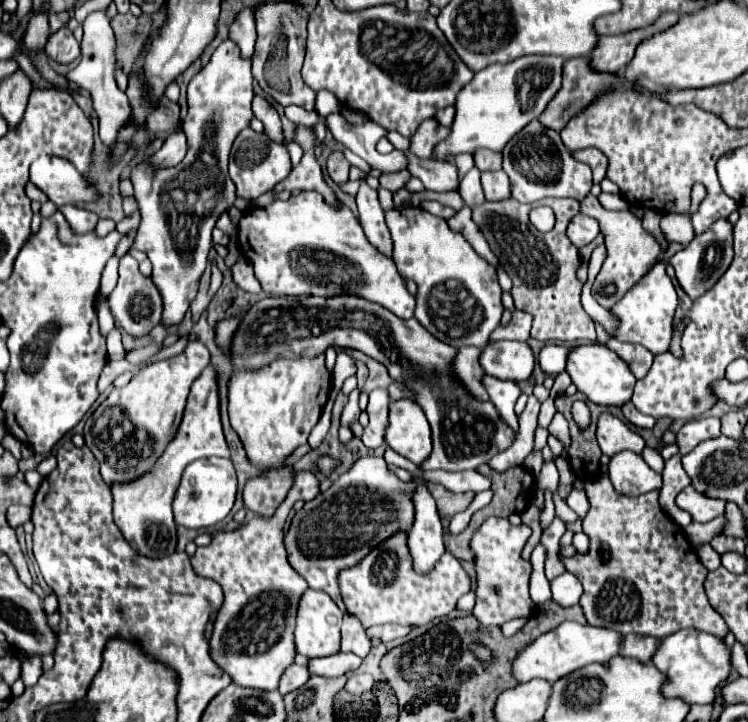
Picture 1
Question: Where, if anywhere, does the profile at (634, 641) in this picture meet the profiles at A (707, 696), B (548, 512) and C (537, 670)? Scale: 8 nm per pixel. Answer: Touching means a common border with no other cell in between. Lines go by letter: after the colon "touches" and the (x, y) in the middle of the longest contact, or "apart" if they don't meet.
A: touches (656, 650)
B: apart
C: touches (620, 644)

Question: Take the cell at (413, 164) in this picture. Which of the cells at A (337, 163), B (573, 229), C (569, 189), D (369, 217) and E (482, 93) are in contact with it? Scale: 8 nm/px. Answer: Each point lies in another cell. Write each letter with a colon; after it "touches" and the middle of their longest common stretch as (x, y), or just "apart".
A: apart
B: apart
C: apart
D: apart
E: touches (440, 159)

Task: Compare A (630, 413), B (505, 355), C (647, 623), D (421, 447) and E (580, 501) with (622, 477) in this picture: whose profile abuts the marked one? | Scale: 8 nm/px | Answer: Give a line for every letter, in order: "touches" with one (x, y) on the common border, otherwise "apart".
A: apart
B: apart
C: touches (626, 494)
D: apart
E: apart

